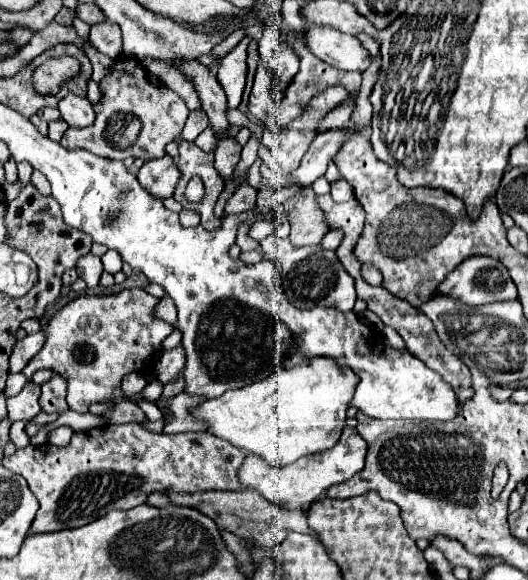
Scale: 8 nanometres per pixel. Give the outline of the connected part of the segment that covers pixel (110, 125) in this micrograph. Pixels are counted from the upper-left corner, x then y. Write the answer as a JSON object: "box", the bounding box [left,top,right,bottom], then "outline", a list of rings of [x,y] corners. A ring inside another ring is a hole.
{"box":[60,57,190,159],"outline":[[[122,57],[116,59],[110,69],[108,75],[100,81],[100,101],[94,103],[94,113],[96,113],[96,121],[94,125],[86,127],[86,129],[72,129],[68,127],[64,137],[60,139],[60,145],[66,149],[88,149],[100,157],[108,157],[108,159],[126,159],[126,157],[134,157],[134,159],[156,159],[166,155],[166,145],[170,141],[174,141],[176,135],[182,133],[186,119],[190,115],[184,99],[180,95],[176,95],[172,89],[162,89],[156,87],[146,69],[142,67],[142,63],[138,63],[134,57]],[[128,117],[138,117],[142,121],[142,131],[138,135],[138,139],[126,147],[120,149],[118,141],[124,129],[124,123]]]}

